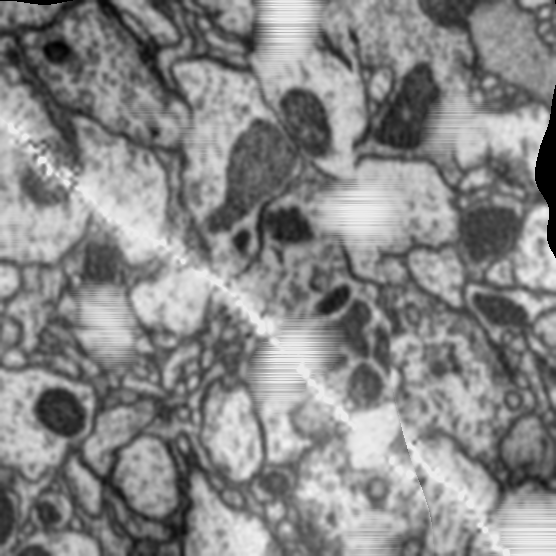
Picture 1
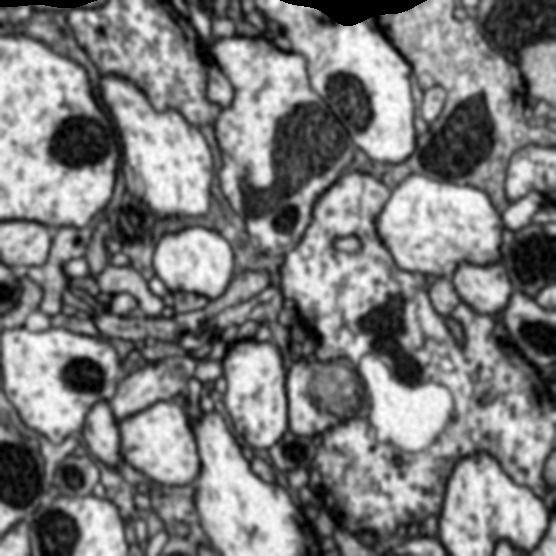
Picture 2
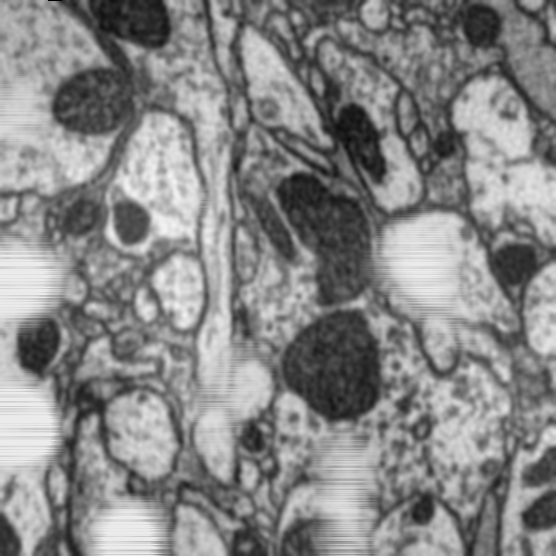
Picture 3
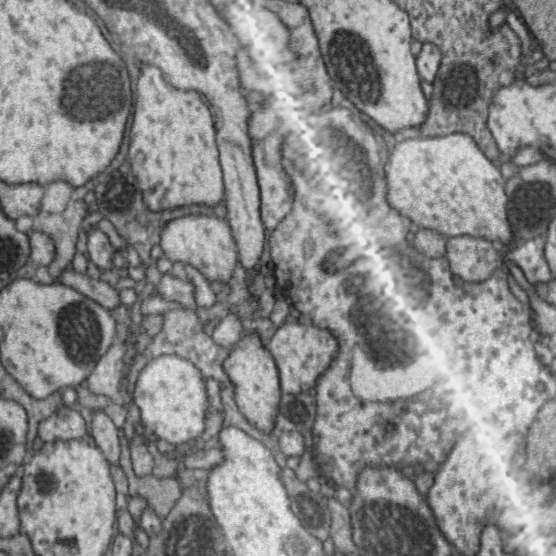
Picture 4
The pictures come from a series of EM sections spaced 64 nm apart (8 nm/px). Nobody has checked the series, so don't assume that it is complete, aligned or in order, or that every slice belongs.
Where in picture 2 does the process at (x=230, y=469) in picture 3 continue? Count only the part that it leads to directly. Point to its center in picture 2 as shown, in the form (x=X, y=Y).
(x=255, y=375)

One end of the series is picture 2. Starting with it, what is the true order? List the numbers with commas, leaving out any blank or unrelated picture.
2, 1, 4, 3

